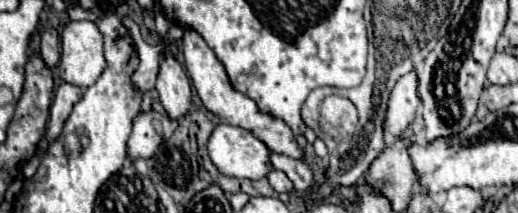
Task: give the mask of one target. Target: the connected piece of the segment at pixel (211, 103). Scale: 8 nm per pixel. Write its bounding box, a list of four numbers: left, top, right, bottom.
[182,30,304,160]

